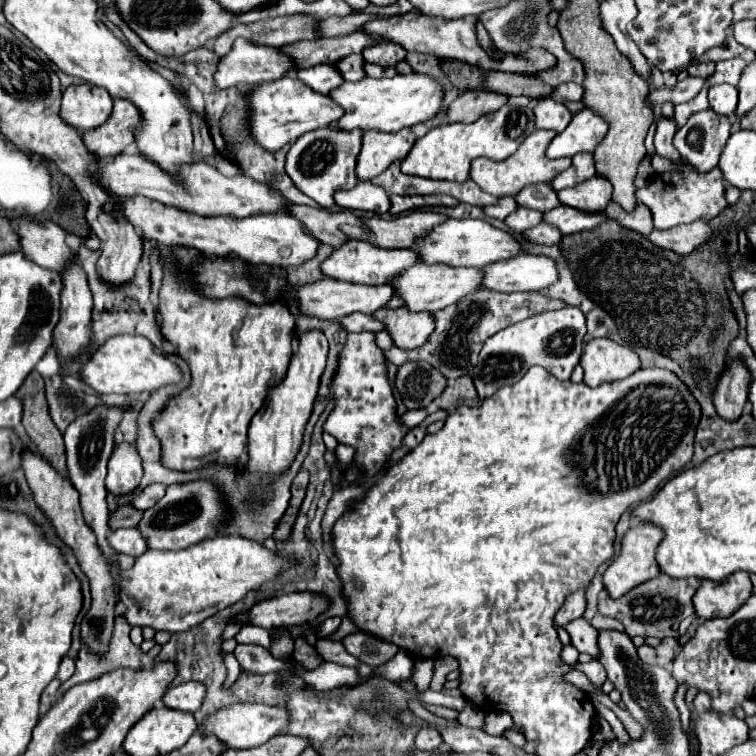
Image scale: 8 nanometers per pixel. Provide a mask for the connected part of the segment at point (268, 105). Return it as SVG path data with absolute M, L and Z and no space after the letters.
M284 76L280 80L256 86L250 92L250 112L250 130L254 138L270 152L280 150L286 144L292 144L306 132L330 126L332 122L338 122L344 116L344 108L332 102L330 96L324 96L308 88L296 76Z

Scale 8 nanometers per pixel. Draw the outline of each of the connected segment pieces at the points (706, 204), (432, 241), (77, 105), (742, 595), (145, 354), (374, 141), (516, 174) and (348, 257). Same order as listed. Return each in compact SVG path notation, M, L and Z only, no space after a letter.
M690 168L684 174L662 174L660 180L664 184L650 184L636 192L636 198L652 210L654 226L660 230L674 228L678 224L690 224L698 218L710 220L728 206L724 198L724 178L720 168L714 168L708 174L698 174Z
M450 218L444 224L434 226L422 240L418 240L418 254L420 260L426 264L448 264L448 266L472 266L484 268L486 264L494 264L496 260L510 260L516 254L524 254L520 240L500 228L484 220L456 220Z
M78 84L68 86L62 92L62 110L60 116L64 122L78 130L92 130L100 128L104 120L112 114L112 96L92 84Z
M734 572L732 576L716 582L704 580L694 594L694 610L700 620L730 616L752 594L748 572Z
M114 336L104 346L100 346L92 358L82 368L82 382L100 392L108 394L138 394L138 392L154 392L162 386L178 384L182 380L182 370L178 364L170 362L164 354L156 350L156 346L144 336Z
M410 128L400 132L364 132L362 152L358 156L356 174L360 180L372 180L392 162L404 160L412 150L416 136Z
M534 130L522 144L520 148L506 160L502 162L492 162L488 158L476 158L472 162L470 168L470 178L488 194L502 198L502 196L516 196L516 192L520 192L526 186L532 184L540 184L540 182L552 182L554 176L558 176L560 172L564 172L572 160L570 158L558 158L558 160L548 160L546 158L546 148L550 144L550 140L556 136L556 132L552 130Z
M350 240L348 244L334 250L334 254L322 262L322 272L330 278L354 282L354 284L388 284L398 272L404 268L410 268L416 264L416 252L414 250L384 250L376 248L376 244L368 244L366 240Z

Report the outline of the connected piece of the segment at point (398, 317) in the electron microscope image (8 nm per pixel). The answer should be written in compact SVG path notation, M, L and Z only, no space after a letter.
M380 308L372 314L376 320L384 322L386 330L392 334L398 348L414 350L428 342L434 332L434 316L428 312L408 312L408 308Z

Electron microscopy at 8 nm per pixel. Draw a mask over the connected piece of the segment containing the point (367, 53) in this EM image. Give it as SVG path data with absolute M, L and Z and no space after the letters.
M380 42L380 44L364 48L362 56L366 62L374 62L380 66L394 66L400 60L404 60L406 50L396 42Z

